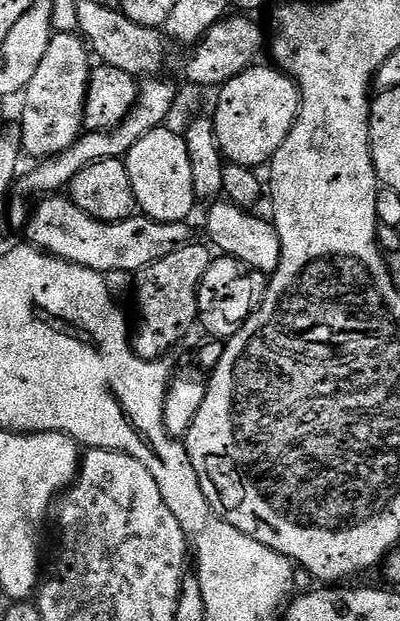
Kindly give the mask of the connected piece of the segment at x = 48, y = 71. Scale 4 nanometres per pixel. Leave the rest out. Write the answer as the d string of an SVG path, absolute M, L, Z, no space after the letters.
M55 33L41 63L22 94L23 118L17 121L23 131L23 152L28 158L46 159L68 149L84 132L83 112L93 68L88 46L76 34Z

